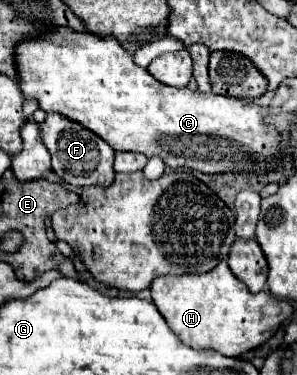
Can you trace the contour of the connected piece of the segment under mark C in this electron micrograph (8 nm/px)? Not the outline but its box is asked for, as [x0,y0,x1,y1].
[16,29,280,175]

